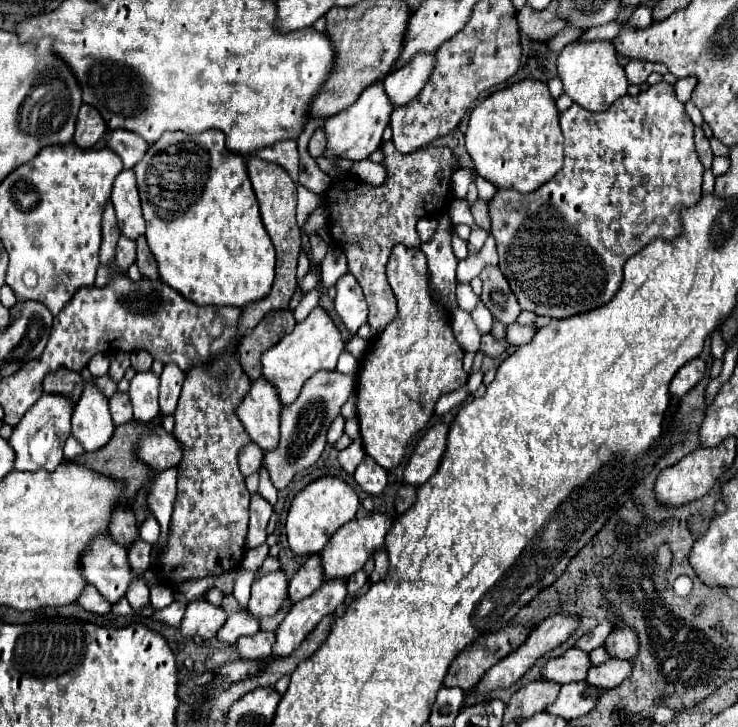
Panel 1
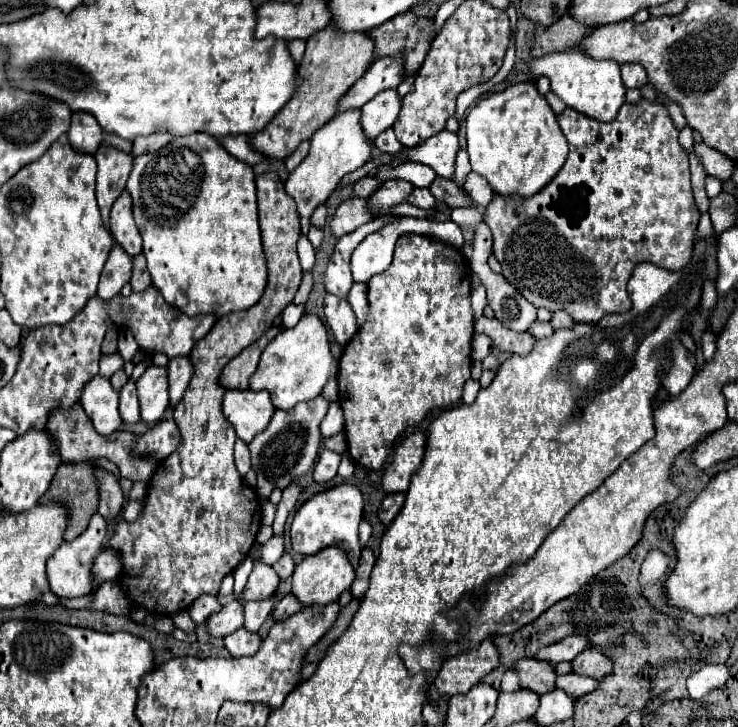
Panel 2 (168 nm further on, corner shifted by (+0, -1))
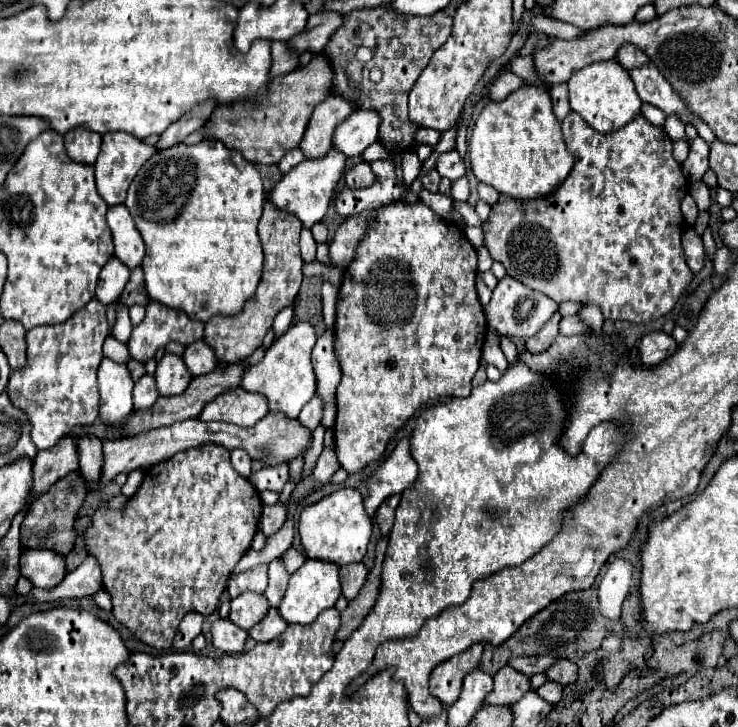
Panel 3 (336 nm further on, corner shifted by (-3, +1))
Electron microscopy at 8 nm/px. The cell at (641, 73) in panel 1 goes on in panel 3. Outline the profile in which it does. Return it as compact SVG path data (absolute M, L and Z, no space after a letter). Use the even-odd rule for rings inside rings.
M624 43L618 51L616 51L616 61L626 67L626 69L634 69L634 67L640 67L644 63L648 63L650 59L646 57L646 53L642 49L638 49L636 45L632 43Z

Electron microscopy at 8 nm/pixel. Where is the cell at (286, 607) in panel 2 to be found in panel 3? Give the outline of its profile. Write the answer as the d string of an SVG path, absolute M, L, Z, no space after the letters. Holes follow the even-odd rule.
M272 607L260 623L256 623L252 629L248 629L248 635L250 635L256 643L260 643L260 641L272 641L272 639L276 639L286 627L288 627L288 625L282 621L282 617L278 617L278 611Z

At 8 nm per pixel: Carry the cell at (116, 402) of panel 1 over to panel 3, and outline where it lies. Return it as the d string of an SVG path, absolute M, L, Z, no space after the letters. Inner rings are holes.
M144 375L140 381L134 385L134 407L136 409L148 409L150 405L156 403L158 399L158 389L156 389L156 379L154 375Z

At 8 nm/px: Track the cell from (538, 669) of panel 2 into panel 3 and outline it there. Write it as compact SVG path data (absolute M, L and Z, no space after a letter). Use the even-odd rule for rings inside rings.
M508 665L494 675L494 689L486 695L484 705L514 705L530 691L530 679L522 677Z

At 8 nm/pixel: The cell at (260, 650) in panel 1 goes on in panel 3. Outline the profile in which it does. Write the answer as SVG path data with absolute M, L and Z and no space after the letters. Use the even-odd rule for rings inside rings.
M218 619L212 625L212 645L224 653L234 655L244 651L246 639L248 639L248 633L228 619Z

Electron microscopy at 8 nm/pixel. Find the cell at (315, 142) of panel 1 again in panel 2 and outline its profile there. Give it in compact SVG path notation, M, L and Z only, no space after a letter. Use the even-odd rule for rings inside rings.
M303 141L287 159L285 159L285 165L287 165L287 169L289 171L293 171L305 157L307 157L307 153L309 153L309 141Z

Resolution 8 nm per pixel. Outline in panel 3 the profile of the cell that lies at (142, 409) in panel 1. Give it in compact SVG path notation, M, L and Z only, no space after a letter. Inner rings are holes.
M166 353L160 361L158 361L158 369L156 369L156 385L158 385L158 393L162 397L170 397L170 395L180 395L186 391L186 387L192 381L192 373L186 367L184 359L172 353Z

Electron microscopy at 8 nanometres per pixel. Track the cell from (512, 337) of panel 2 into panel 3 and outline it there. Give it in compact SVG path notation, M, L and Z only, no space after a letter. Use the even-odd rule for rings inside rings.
M556 311L556 313L552 315L552 319L544 325L544 329L542 329L538 335L526 339L526 349L528 349L530 353L546 351L546 349L550 347L550 343L552 343L552 341L556 339L556 335L558 335L558 323L560 323L560 319L562 319L562 315Z

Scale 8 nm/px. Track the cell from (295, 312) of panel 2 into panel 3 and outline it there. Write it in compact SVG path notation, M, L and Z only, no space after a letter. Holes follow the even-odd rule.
M286 307L286 309L282 309L282 311L276 315L276 319L274 319L274 325L272 325L272 329L274 329L274 339L282 337L282 335L288 331L290 323L292 323L292 307Z

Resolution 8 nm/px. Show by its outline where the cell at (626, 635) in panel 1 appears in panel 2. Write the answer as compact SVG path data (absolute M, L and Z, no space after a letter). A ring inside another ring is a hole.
M593 645L573 659L573 671L599 679L613 671L613 661L605 649Z

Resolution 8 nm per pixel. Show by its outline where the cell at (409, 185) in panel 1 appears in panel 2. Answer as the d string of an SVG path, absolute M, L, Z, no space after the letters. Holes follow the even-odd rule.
M393 179L383 183L379 189L373 191L373 195L367 199L369 201L369 213L373 215L387 215L395 205L401 205L409 201L409 195L413 193L415 185L409 181Z

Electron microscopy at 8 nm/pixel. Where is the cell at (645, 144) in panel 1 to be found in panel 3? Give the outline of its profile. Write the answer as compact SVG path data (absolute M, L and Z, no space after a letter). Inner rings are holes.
M572 111L562 121L562 131L564 131L566 147L576 157L576 165L574 165L570 177L552 195L546 195L546 197L522 201L522 199L514 199L514 197L508 197L508 195L500 195L498 203L492 205L490 217L482 225L484 245L490 251L490 257L494 261L500 261L506 267L510 277L522 281L524 285L530 285L530 287L538 289L540 293L552 297L556 303L562 303L562 301L578 301L578 303L584 303L584 305L594 303L602 309L604 319L612 319L612 321L622 319L622 321L630 321L630 323L648 323L652 319L664 317L666 313L672 311L678 297L682 295L682 291L688 287L688 283L692 279L692 271L686 265L684 251L680 247L680 235L682 235L682 227L684 227L684 217L680 213L680 203L682 203L684 195L688 193L688 181L682 175L682 167L672 157L672 139L668 137L668 133L662 127L654 127L642 115L634 117L634 121L630 121L630 125L626 125L626 129L618 129L618 133L598 133L578 113Z

